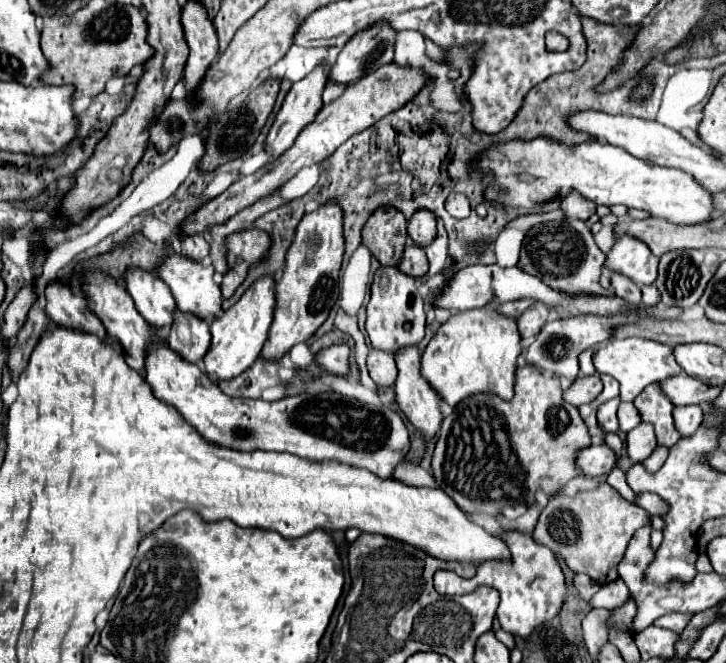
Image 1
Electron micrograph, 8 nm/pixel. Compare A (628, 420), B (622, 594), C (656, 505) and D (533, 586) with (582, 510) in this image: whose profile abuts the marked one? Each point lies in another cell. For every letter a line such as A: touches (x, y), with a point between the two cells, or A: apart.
A: apart
B: touches (611, 580)
C: touches (643, 508)
D: touches (543, 545)

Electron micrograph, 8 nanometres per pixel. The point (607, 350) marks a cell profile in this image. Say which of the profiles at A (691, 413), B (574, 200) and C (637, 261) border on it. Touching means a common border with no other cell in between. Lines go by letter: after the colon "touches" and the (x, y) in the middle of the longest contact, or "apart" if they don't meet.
A: apart
B: apart
C: apart

